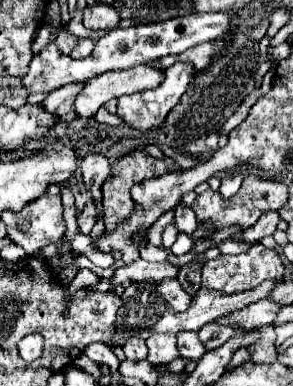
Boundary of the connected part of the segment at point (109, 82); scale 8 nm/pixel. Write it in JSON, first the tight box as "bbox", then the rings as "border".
{"bbox":[73,64,163,118],"border":[[[141,64],[139,68],[129,68],[123,72],[107,72],[85,82],[83,90],[75,98],[73,108],[77,118],[91,118],[107,100],[155,88],[159,80],[163,80],[163,70],[155,70],[149,64]]]}

